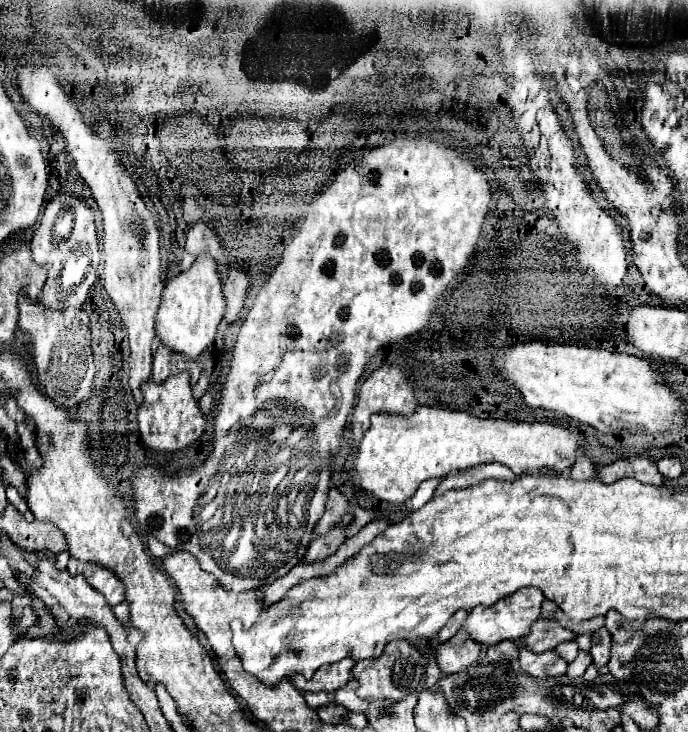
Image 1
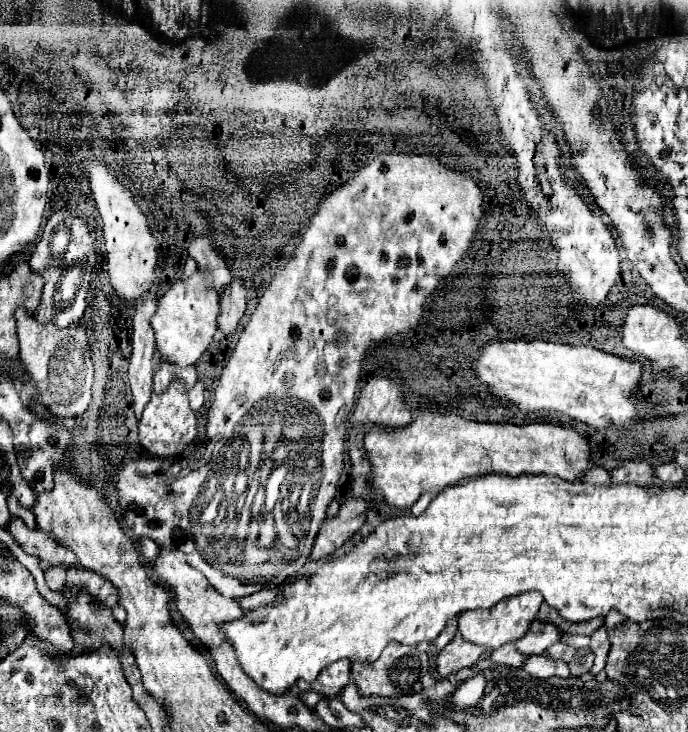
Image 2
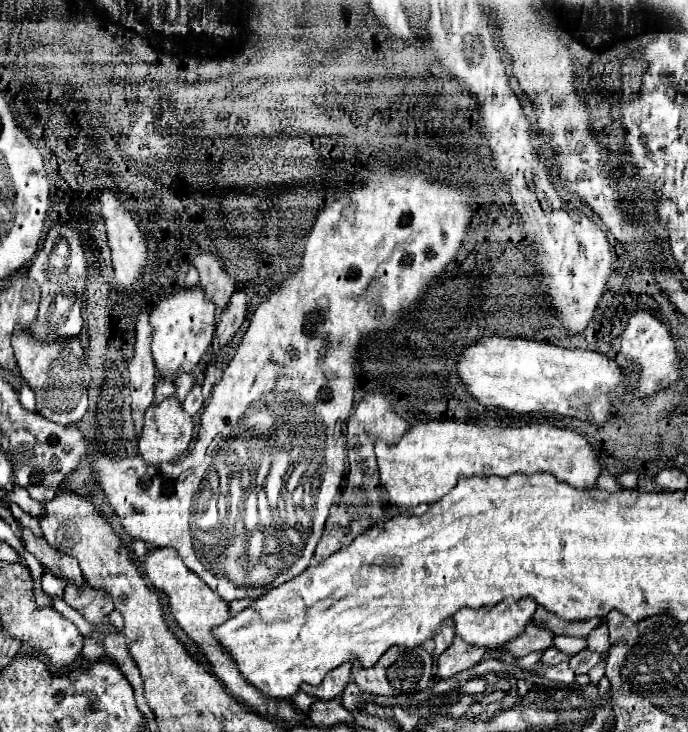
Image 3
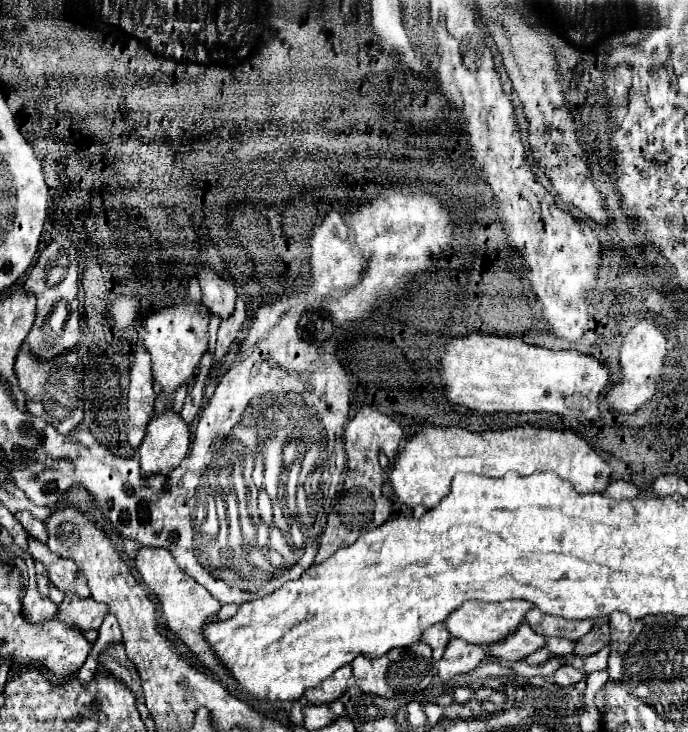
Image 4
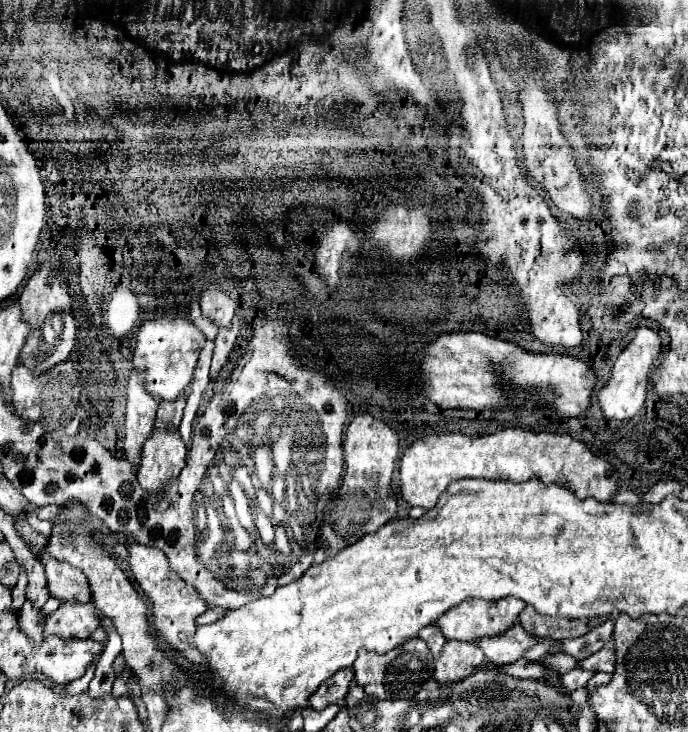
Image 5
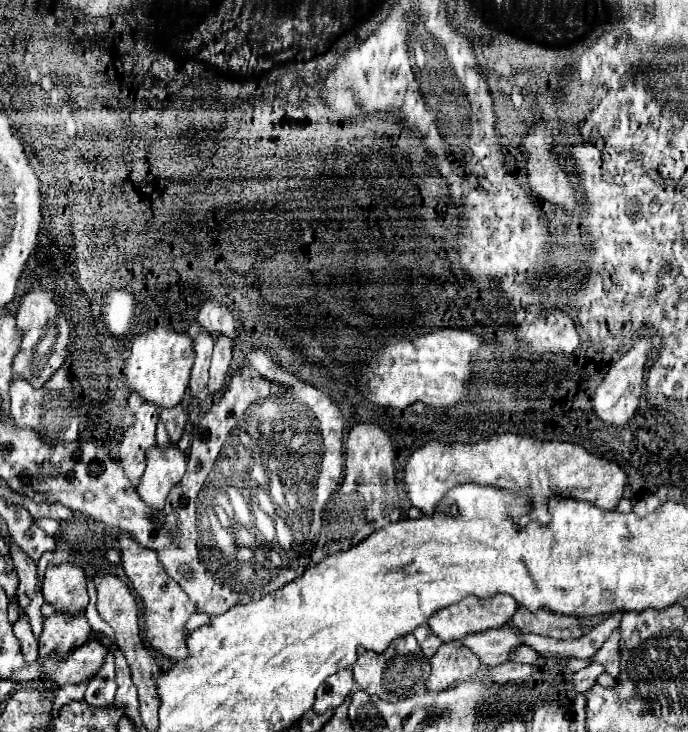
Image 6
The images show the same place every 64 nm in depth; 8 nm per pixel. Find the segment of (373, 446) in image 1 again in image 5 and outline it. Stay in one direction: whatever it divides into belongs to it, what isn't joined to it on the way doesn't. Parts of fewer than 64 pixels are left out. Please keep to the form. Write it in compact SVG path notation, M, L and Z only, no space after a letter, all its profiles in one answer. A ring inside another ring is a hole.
M508 428L478 438L462 434L430 434L416 440L402 456L400 490L410 506L432 510L448 484L462 478L512 482L538 478L544 484L562 484L570 488L580 500L596 498L598 502L612 502L618 490L618 474L612 464L594 456L582 442L560 434L536 434L520 428Z

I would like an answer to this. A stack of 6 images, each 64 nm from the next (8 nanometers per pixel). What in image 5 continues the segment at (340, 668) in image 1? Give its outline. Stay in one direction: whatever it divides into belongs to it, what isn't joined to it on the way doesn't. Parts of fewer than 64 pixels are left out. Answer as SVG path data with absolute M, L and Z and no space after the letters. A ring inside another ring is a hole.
M344 668L340 672L336 672L334 676L330 676L328 680L324 680L320 684L320 688L312 694L312 700L310 700L310 706L314 710L322 710L326 708L328 704L340 704L348 690L350 690L350 684L354 680L354 672L350 668Z

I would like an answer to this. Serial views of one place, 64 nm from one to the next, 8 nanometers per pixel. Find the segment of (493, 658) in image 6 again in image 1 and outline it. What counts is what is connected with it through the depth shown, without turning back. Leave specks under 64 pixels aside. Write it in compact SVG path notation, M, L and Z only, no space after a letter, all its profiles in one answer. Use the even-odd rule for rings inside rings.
M538 618L532 624L532 628L530 628L530 634L526 638L522 638L522 644L528 650L540 654L540 652L556 648L560 642L568 642L568 640L574 640L574 638L576 638L574 632L562 628L554 620L542 620L542 618Z

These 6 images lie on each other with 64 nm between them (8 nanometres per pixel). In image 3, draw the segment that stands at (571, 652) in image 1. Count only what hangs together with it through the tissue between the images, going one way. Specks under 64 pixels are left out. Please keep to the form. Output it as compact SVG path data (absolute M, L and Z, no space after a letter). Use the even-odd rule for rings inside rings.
M548 648L544 652L544 656L542 656L542 662L546 662L548 666L556 666L556 664L568 662L568 660L570 660L570 656L564 654L564 652L560 652L560 650L556 650L556 648Z

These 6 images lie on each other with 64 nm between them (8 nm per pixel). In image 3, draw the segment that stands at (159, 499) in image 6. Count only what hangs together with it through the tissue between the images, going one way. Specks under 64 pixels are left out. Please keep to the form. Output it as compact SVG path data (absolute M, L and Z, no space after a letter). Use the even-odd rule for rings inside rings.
M164 400L162 404L152 404L144 416L144 428L138 440L138 452L144 458L144 462L152 466L162 462L174 462L188 450L192 432L194 432L194 420L184 412L178 400Z

